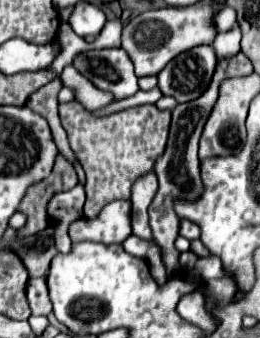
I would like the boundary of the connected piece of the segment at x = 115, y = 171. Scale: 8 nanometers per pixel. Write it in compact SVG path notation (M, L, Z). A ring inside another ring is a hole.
M68 101L60 105L60 119L62 127L68 131L70 147L86 173L84 215L88 219L96 217L102 205L114 199L130 199L134 179L152 171L154 159L162 155L170 127L170 111L158 111L154 105L140 105L106 117L92 117L78 101Z

